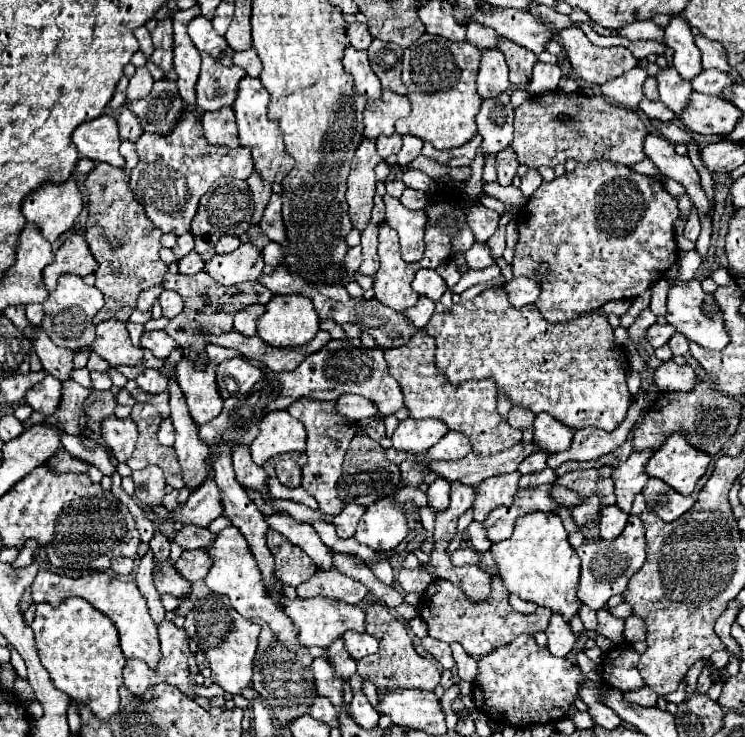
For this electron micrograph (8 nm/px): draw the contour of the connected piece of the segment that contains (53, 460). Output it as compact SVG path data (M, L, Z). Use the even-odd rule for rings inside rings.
M58 447L58 451L48 459L48 467L54 469L56 473L86 473L88 471L88 461L82 461L78 457L72 457L64 447Z

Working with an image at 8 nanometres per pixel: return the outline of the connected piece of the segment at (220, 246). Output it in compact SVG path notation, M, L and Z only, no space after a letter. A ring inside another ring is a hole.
M222 235L222 237L218 239L218 243L216 243L214 251L216 251L216 253L220 253L220 255L224 255L224 253L230 253L230 251L238 249L238 245L240 245L240 239L238 239L238 237Z

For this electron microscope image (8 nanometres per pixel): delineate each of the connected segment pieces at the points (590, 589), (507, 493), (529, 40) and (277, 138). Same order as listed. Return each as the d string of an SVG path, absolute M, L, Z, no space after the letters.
M636 515L628 517L628 525L620 533L618 539L604 541L604 539L594 539L576 549L576 555L582 561L582 577L580 577L580 589L578 589L578 599L588 605L594 611L600 611L610 597L620 595L630 577L642 567L644 563L644 537L642 537L642 521Z
M514 471L510 475L494 475L478 483L476 497L472 503L474 519L482 523L492 509L500 505L510 505L518 491L518 479L520 479L520 471Z
M476 9L472 19L482 25L486 23L500 33L500 37L506 37L536 55L546 51L546 45L554 39L554 31L524 9Z
M244 77L244 81L240 81L238 99L234 101L234 113L236 113L238 131L240 131L240 145L252 149L256 173L268 183L282 183L286 173L290 173L290 169L294 167L294 159L290 155L284 155L286 151L282 143L282 133L278 125L268 119L268 101L270 101L268 91L260 83L260 79Z

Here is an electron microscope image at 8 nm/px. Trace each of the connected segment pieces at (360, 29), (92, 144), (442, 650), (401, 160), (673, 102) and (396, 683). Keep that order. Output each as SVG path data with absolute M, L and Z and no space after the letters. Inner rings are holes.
M352 23L346 33L348 33L350 45L354 49L368 49L370 43L372 43L372 39L374 39L370 35L370 31L368 31L368 25L362 25L362 23Z
M100 115L92 121L82 123L72 135L82 157L94 163L108 163L112 167L124 167L124 157L120 155L120 135L116 119L110 115Z
M426 637L426 639L422 639L422 647L424 647L444 669L452 669L452 667L454 667L454 657L452 657L452 651L450 651L450 645L448 645L448 643L440 643L440 641L434 641L432 637Z
M406 135L402 139L404 139L404 145L398 153L398 165L404 167L404 165L410 165L414 159L420 157L420 151L422 151L424 143L418 137L412 137L412 135Z
M664 67L656 75L658 81L658 91L660 91L660 101L674 113L680 113L690 99L692 85L690 81L682 81L678 71L674 67Z
M372 603L366 609L366 633L378 639L380 649L374 655L364 657L358 663L358 673L362 675L364 681L372 681L378 689L426 689L434 691L434 687L440 683L440 669L432 659L424 659L414 651L414 645L408 637L406 625L402 619L386 605L382 603Z

